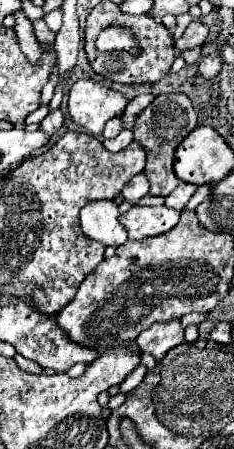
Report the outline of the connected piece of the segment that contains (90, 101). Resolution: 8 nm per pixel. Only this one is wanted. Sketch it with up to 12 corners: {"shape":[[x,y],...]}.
{"shape":[[77,80],[69,116],[87,134],[127,106],[123,94]]}

